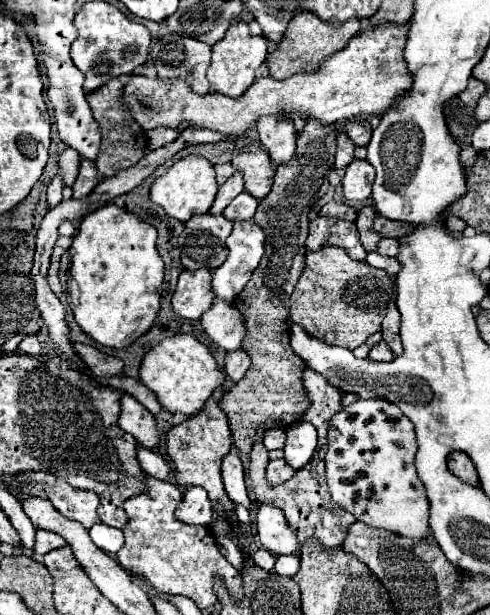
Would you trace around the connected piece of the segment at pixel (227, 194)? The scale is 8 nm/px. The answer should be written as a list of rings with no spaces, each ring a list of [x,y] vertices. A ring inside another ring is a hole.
[[[235,171],[235,173],[233,173],[233,175],[219,187],[219,193],[217,193],[215,203],[213,203],[213,207],[211,207],[209,213],[213,213],[213,215],[221,215],[223,209],[231,203],[231,199],[233,199],[235,195],[243,193],[243,191],[245,191],[245,187],[243,187],[243,175],[241,175],[239,171]]]

